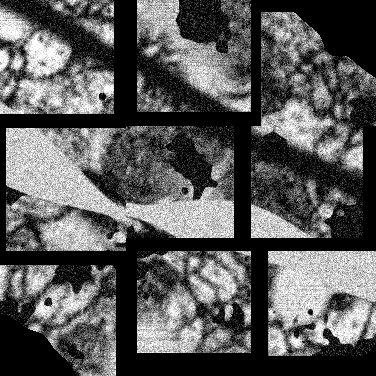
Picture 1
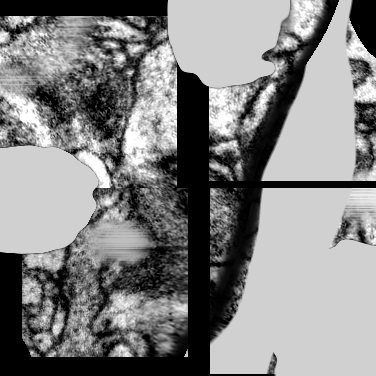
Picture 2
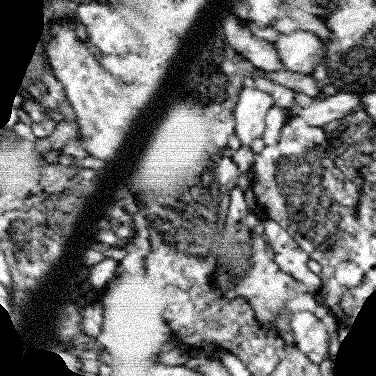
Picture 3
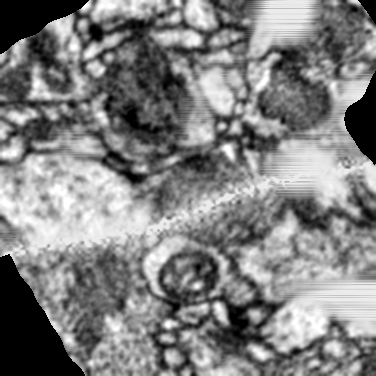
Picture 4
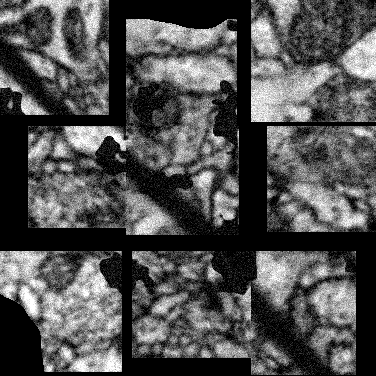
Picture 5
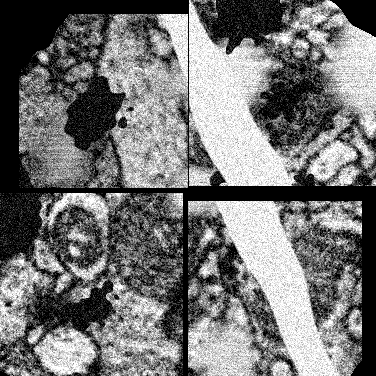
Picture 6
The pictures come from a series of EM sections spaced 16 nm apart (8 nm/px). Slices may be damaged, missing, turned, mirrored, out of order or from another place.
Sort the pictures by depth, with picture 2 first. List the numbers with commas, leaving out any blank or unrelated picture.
2, 5, 3, 4, 6, 1

